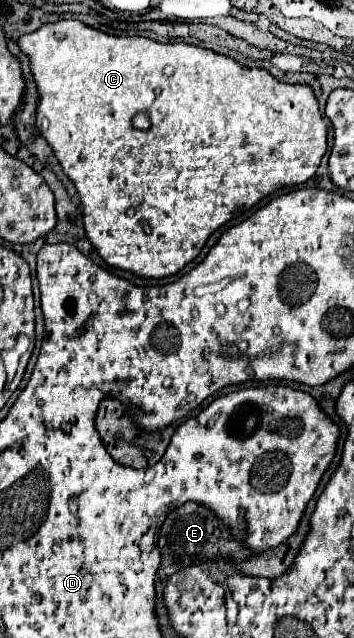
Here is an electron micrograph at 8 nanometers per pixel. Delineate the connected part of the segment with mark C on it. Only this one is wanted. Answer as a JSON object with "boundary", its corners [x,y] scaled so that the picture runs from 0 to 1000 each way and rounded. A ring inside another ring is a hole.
{"boundary":[[[209,30],[164,33],[119,39],[113,45],[62,55],[51,64],[56,80],[85,92],[85,114],[107,139],[107,165],[102,165],[102,202],[153,234],[158,249],[169,252],[181,271],[209,284],[237,334],[237,359],[243,371],[282,397],[282,403],[333,422],[373,425],[401,434],[458,437],[503,428],[525,412],[537,412],[576,387],[588,371],[644,350],[672,328],[706,328],[734,312],[763,306],[768,299],[808,290],[847,290],[870,284],[898,259],[910,243],[921,240],[921,196],[898,174],[898,158],[870,133],[814,133],[774,124],[746,108],[689,108],[661,92],[638,86],[616,86],[593,77],[571,77],[554,71],[492,67],[458,71],[412,58],[322,58],[294,49],[277,49],[254,39],[237,39]],[[407,174],[424,187],[424,202],[384,202],[373,187]]]}

